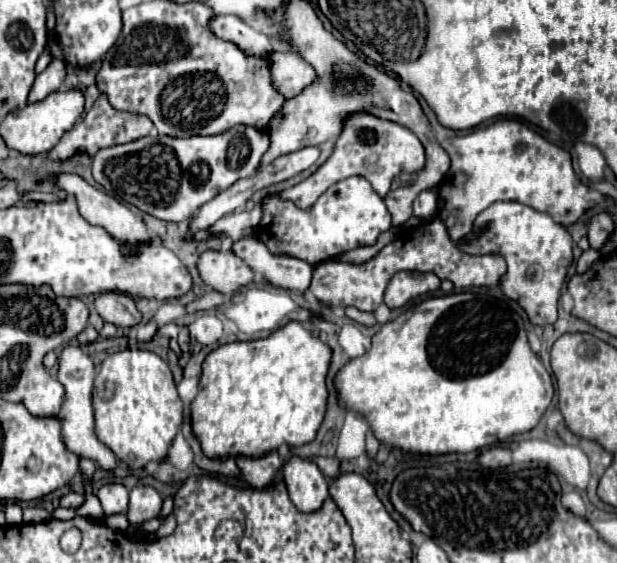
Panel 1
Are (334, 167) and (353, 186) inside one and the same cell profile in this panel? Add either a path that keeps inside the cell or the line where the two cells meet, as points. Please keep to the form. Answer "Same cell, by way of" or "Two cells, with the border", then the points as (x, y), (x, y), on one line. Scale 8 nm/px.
Two cells, with the border (280, 193), (284, 199), (292, 201), (300, 209), (310, 210), (318, 202), (318, 199), (338, 181), (359, 175), (368, 179), (374, 191), (384, 198)

